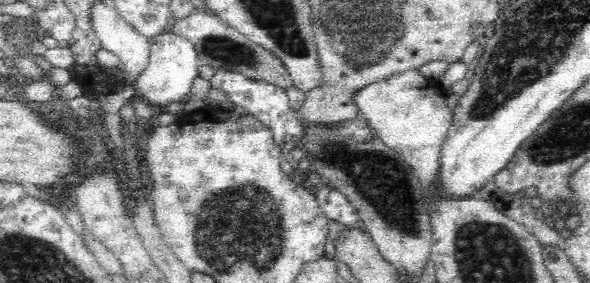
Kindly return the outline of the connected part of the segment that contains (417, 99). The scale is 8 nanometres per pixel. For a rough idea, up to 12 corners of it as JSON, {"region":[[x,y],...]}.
{"region":[[410,68],[355,101],[428,188],[452,122],[440,81]]}

